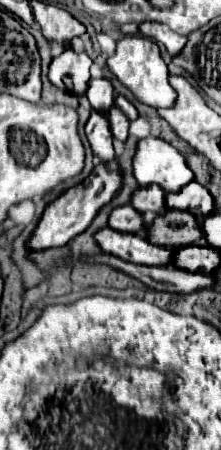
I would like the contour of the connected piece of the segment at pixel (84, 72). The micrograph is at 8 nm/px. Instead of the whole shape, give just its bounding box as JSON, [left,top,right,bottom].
[49,46,91,94]

